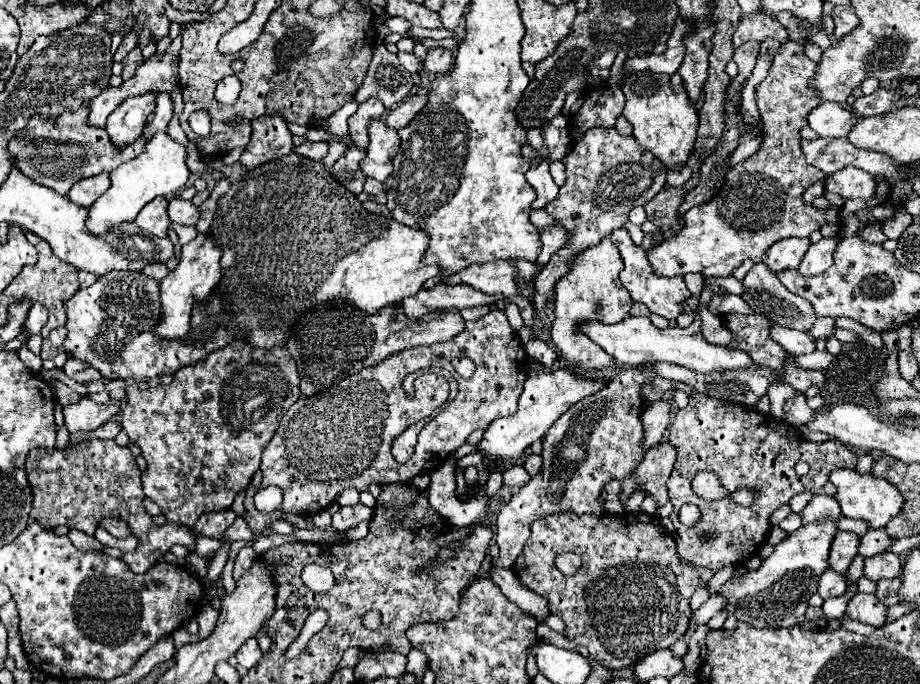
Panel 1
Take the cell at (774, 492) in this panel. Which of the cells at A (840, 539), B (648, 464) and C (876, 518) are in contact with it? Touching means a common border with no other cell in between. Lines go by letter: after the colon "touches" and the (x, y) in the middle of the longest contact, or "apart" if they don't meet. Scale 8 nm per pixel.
A: apart
B: touches (672, 469)
C: touches (832, 471)

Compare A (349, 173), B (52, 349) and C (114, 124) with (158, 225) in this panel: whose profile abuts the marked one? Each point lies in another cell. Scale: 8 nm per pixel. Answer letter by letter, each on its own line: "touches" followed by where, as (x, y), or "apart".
A: apart
B: apart
C: apart

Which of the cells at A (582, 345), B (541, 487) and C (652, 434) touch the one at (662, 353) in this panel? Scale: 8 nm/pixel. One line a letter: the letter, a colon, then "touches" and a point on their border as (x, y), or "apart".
A: touches (596, 342)
B: touches (637, 365)
C: apart

